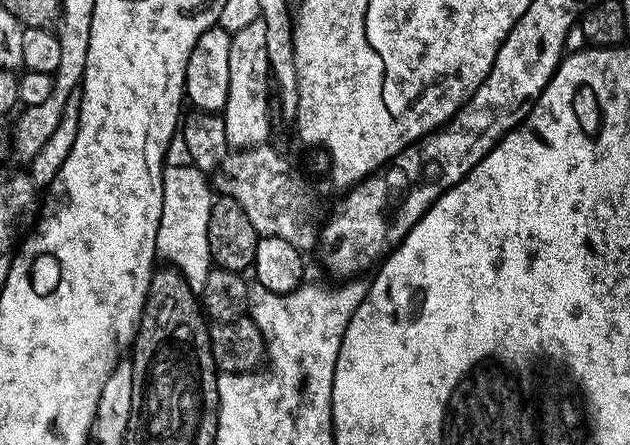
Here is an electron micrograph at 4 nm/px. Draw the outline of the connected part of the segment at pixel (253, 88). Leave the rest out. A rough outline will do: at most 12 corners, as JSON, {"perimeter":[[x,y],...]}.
{"perimeter":[[266,21],[232,35],[229,148],[269,142]]}

